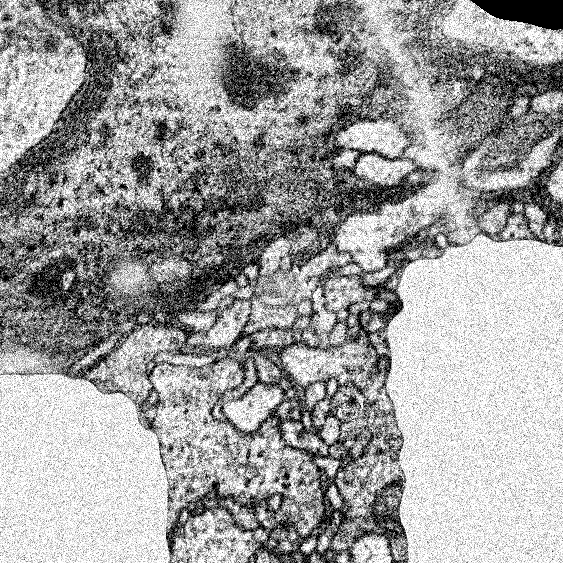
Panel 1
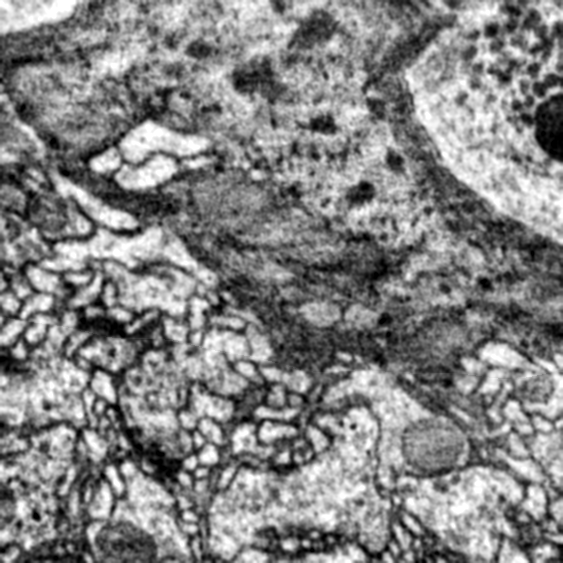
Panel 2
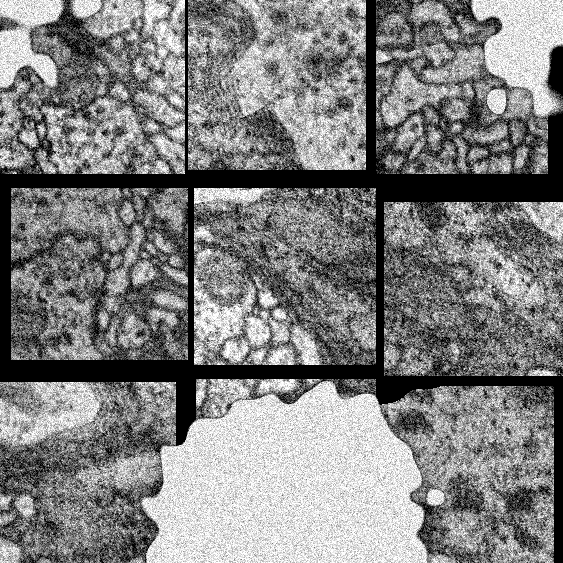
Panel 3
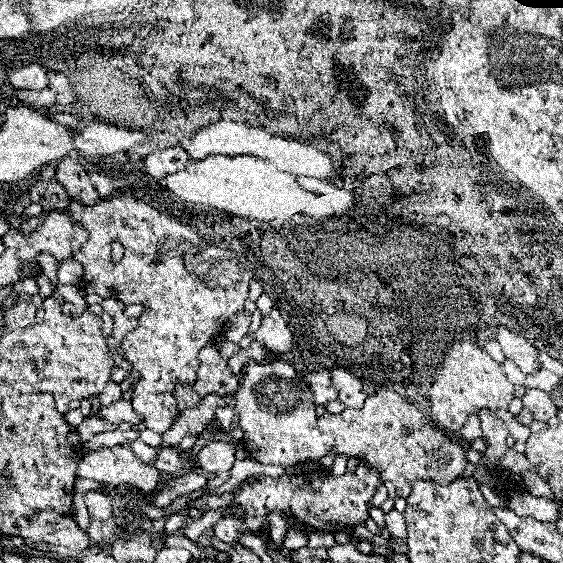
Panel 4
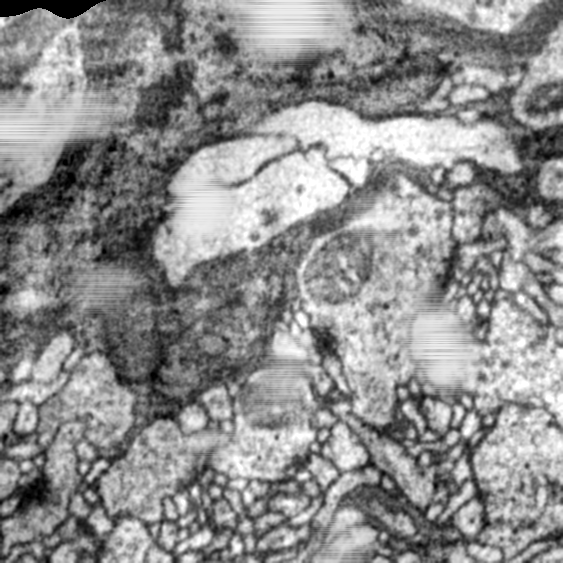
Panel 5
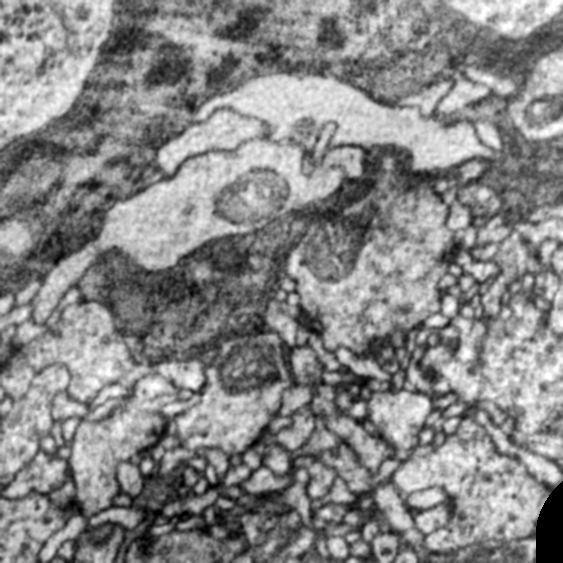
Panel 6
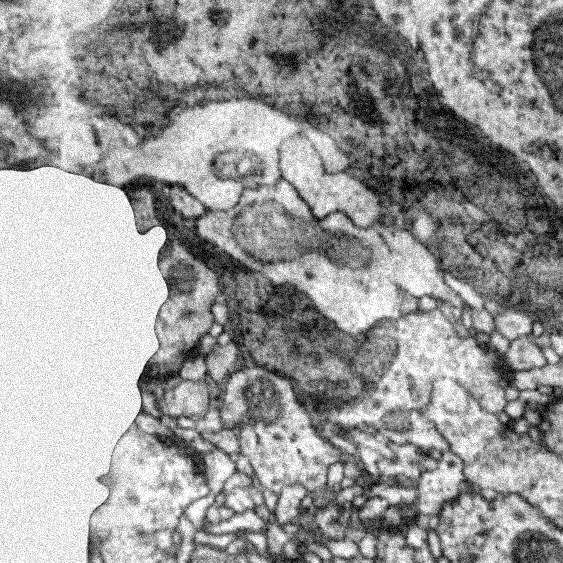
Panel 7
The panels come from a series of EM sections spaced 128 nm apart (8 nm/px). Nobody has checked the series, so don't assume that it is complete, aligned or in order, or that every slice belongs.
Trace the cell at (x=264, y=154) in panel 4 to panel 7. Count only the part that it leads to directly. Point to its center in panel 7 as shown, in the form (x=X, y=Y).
(x=326, y=194)

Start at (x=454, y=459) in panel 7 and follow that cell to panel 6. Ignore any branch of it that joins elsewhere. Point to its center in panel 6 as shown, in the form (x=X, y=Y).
(x=45, y=473)

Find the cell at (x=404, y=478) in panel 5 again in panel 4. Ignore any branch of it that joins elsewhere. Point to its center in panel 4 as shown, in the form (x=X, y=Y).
(x=190, y=423)

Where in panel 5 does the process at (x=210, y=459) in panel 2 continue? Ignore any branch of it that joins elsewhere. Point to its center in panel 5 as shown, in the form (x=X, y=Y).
(x=322, y=471)

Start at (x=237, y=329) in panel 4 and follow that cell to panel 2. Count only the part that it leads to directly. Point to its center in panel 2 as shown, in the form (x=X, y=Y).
(x=200, y=309)

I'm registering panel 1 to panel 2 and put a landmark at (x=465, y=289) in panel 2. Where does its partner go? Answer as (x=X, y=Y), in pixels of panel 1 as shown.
(x=32, y=261)

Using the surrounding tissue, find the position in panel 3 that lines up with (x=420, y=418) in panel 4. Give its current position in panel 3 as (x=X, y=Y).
(x=55, y=47)

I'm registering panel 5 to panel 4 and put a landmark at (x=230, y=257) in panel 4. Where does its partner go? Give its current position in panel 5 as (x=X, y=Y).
(x=320, y=267)

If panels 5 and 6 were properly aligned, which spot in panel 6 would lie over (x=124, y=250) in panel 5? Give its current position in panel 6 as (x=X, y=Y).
(x=121, y=202)

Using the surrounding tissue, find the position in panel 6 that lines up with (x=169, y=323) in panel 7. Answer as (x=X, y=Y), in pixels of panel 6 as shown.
(x=344, y=295)

